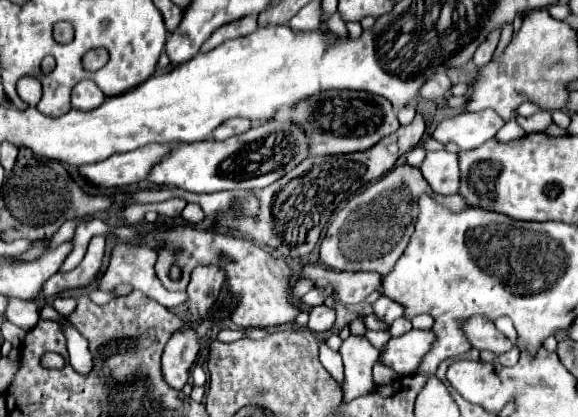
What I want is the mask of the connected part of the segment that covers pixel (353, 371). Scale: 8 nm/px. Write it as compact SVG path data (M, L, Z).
M350 335L342 347L340 355L344 359L344 401L352 401L356 397L368 395L376 389L372 381L372 367L380 355L372 343L362 335Z

